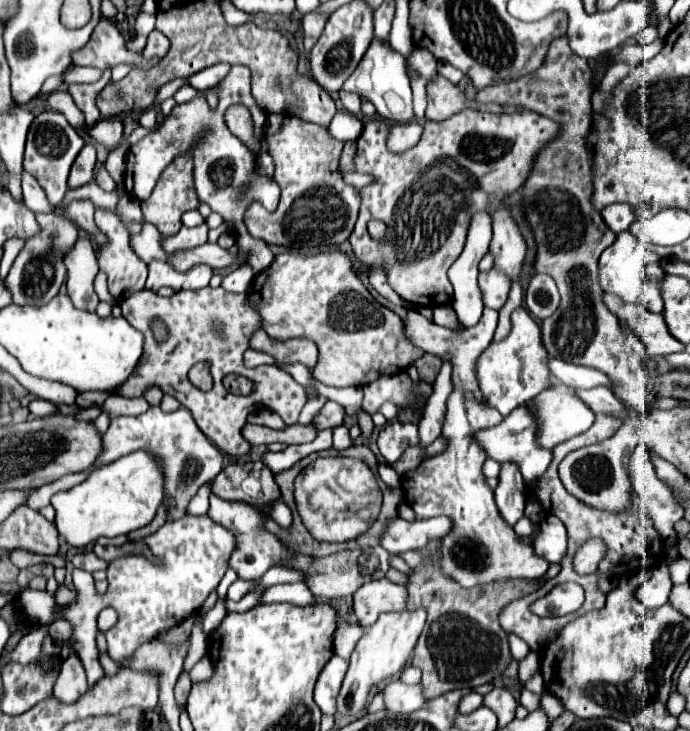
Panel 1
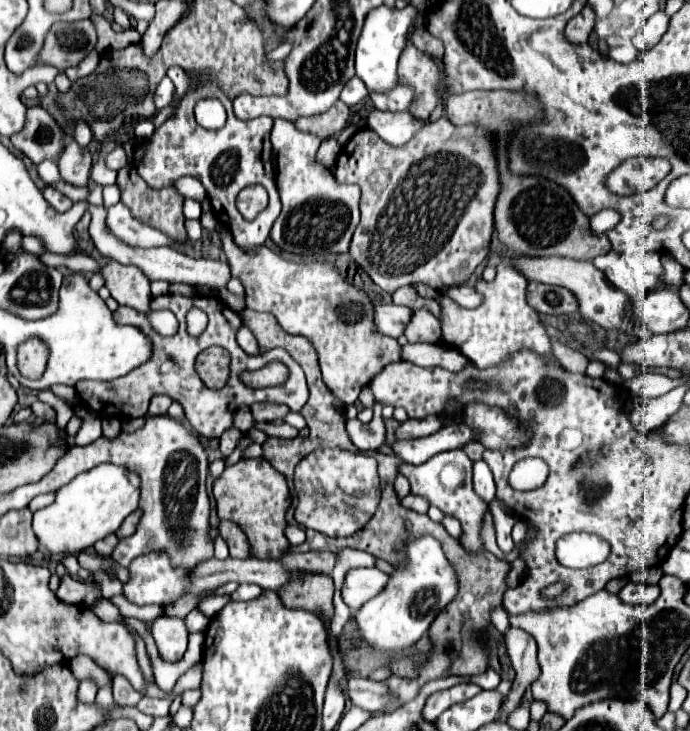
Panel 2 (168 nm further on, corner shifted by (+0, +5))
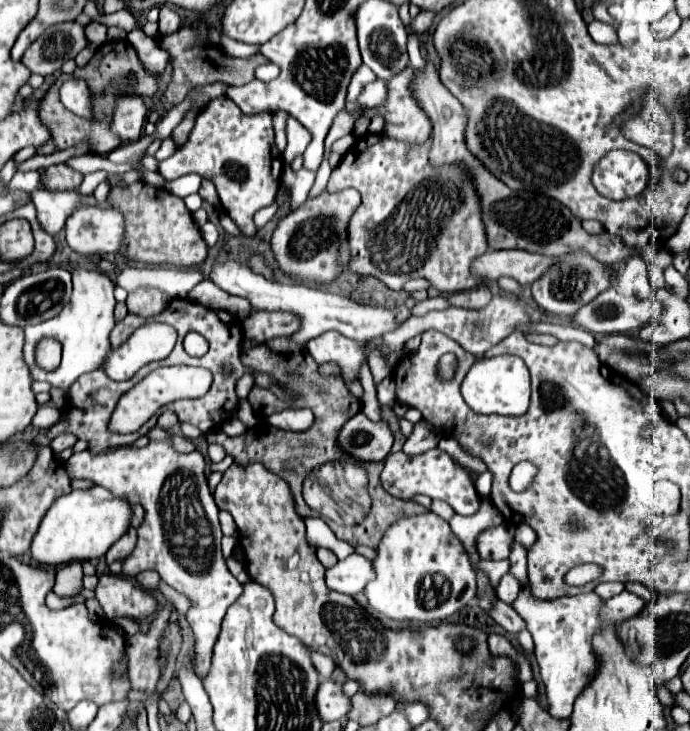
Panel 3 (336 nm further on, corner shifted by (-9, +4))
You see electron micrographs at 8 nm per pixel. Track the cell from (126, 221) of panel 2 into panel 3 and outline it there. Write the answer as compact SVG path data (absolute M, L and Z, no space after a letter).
M79 205L65 223L67 243L81 255L117 255L125 239L121 211Z

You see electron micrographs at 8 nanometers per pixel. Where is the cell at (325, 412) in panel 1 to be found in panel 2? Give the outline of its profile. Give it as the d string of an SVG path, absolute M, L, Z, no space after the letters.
M216 224L216 232L222 240L224 254L228 258L232 276L246 288L246 306L256 312L270 312L288 334L300 334L314 346L324 382L346 406L358 400L362 386L366 386L384 366L400 362L400 344L396 338L376 334L374 330L374 306L362 290L348 286L328 262L296 264L284 260L280 252L272 252L266 246L246 252L238 248L232 234Z

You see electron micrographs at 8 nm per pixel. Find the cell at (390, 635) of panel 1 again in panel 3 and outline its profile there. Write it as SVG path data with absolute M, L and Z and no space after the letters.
M435 513L407 517L387 529L373 561L377 577L365 587L369 605L383 617L431 625L463 609L477 593L475 573L459 539L451 533L449 523Z

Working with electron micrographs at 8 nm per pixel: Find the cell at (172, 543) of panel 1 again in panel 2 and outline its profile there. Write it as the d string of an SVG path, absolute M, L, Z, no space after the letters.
M164 552L138 556L128 570L130 582L124 584L124 596L138 606L168 606L184 594L188 572L174 570Z

